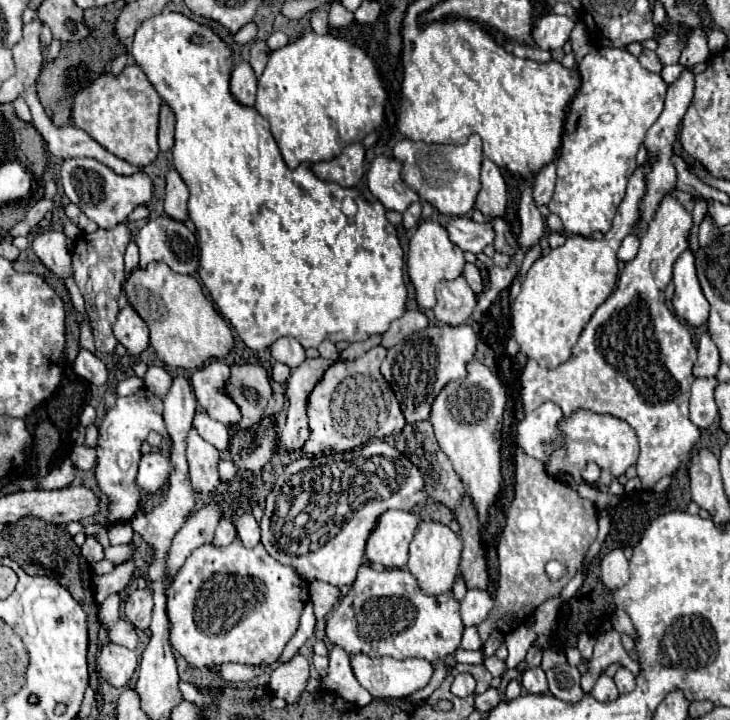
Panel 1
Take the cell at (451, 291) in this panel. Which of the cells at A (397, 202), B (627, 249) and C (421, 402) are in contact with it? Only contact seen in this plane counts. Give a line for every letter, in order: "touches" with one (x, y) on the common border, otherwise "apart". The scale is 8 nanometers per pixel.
A: apart
B: apart
C: touches (452, 324)

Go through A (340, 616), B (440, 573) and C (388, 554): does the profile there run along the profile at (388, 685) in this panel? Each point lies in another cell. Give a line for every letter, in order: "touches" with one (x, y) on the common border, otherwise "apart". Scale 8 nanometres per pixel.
A: touches (392, 657)
B: apart
C: apart

